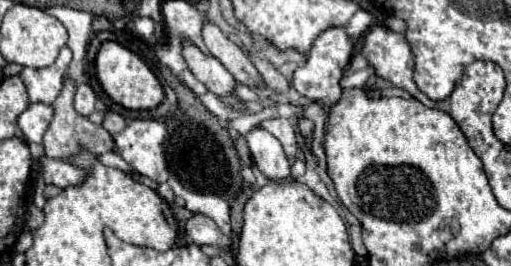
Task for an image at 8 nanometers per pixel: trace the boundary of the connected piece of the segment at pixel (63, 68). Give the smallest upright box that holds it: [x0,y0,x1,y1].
[18,47,72,103]

